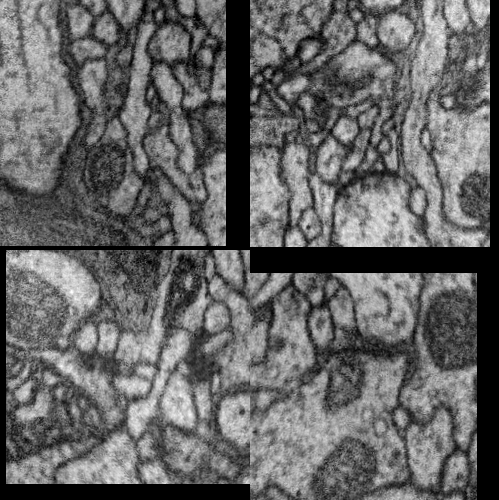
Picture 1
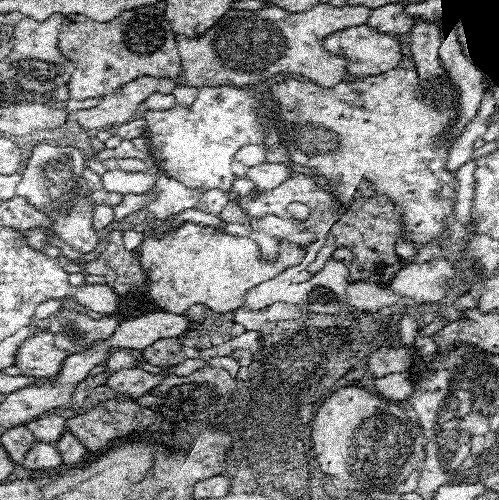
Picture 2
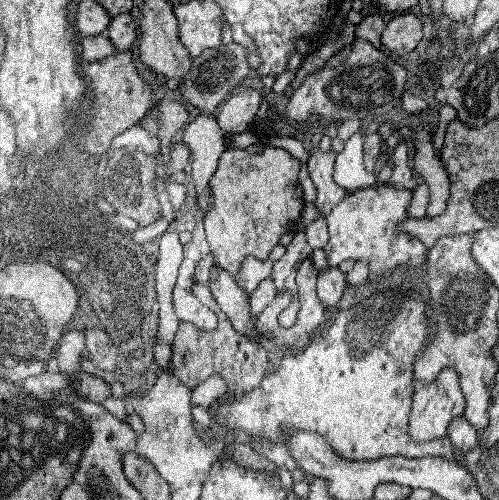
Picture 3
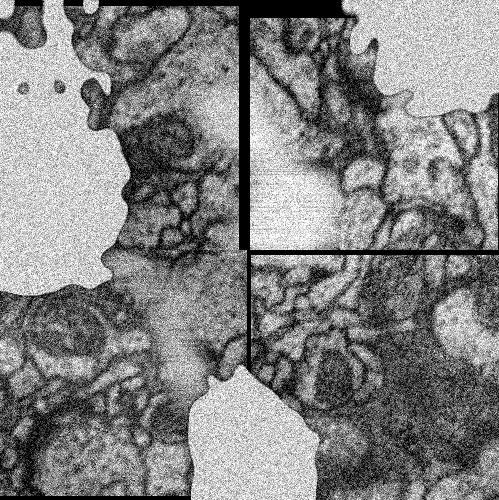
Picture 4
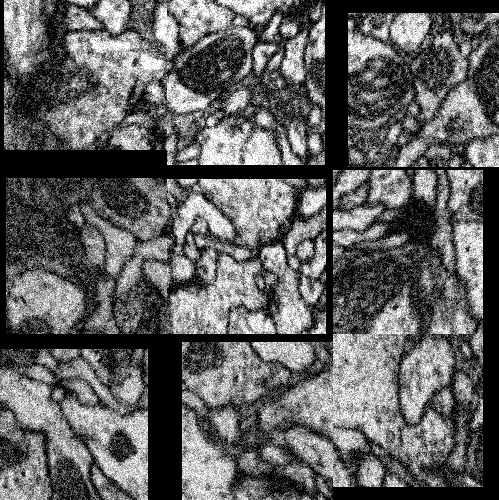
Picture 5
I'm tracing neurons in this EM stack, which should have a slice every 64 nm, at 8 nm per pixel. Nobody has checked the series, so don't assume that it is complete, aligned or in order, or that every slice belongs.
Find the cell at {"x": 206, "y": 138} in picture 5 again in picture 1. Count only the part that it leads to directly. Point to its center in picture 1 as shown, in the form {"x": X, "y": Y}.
{"x": 254, "y": 210}

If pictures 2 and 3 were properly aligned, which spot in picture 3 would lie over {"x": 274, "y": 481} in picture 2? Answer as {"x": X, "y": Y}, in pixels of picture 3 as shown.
{"x": 5, "y": 219}

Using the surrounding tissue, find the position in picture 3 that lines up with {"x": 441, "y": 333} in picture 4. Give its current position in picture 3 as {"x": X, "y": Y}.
{"x": 51, "y": 273}

